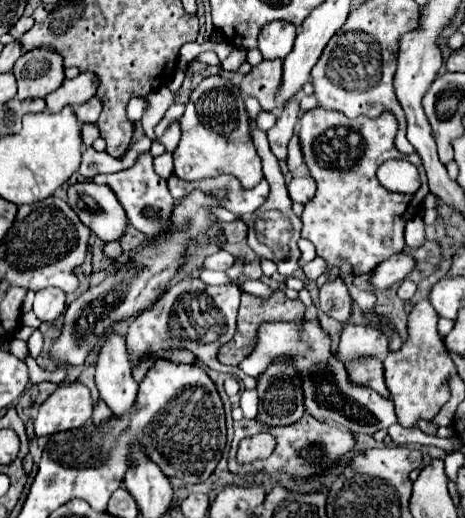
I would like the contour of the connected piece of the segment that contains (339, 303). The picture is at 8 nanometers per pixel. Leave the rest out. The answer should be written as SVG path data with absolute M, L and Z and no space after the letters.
M331 281L319 289L319 307L339 323L349 323L353 299L344 281Z

